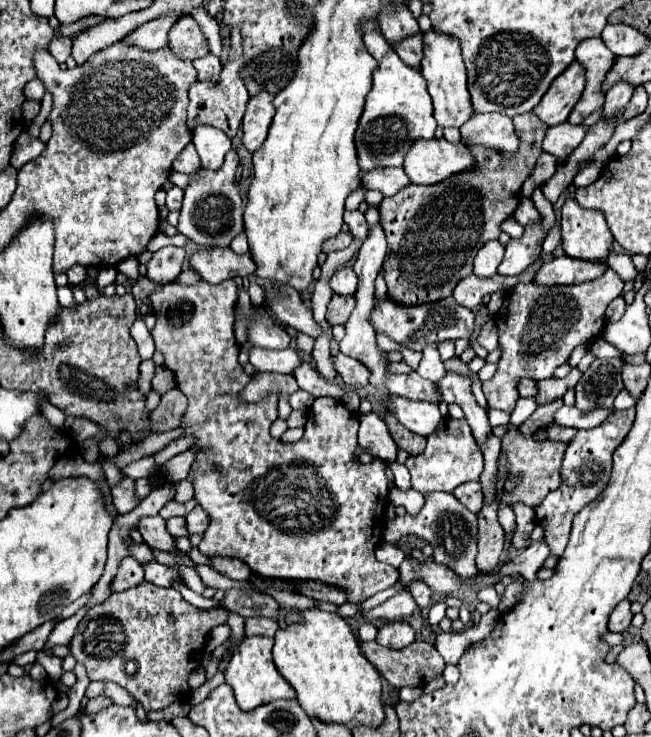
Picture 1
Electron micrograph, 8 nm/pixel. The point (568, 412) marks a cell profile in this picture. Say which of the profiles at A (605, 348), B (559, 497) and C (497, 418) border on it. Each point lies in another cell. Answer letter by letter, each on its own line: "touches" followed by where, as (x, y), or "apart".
A: apart
B: touches (598, 425)
C: apart

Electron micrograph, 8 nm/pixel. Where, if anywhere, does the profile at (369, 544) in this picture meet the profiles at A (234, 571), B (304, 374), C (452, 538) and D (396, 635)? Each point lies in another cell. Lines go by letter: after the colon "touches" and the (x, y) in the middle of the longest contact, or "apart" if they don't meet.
A: touches (233, 557)
B: touches (332, 396)
C: touches (383, 531)
D: apart

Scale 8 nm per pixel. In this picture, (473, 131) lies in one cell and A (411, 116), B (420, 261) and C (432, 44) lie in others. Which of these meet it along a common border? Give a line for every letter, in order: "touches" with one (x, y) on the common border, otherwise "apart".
A: apart
B: touches (499, 149)
C: touches (466, 120)

